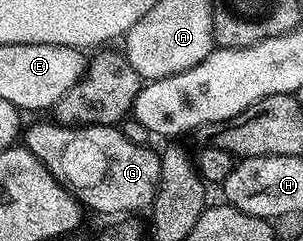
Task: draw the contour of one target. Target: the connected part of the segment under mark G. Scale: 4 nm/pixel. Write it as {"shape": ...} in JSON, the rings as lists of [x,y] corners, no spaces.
{"shape":[[[50,120],[50,122],[37,122],[28,130],[29,127],[23,134],[25,149],[30,150],[76,196],[77,201],[81,203],[82,207],[89,209],[90,206],[91,209],[98,210],[101,214],[125,214],[128,210],[141,210],[144,206],[145,209],[152,207],[155,196],[161,188],[161,154],[158,151],[153,151],[153,148],[150,148],[148,145],[133,143],[127,136],[122,134],[117,126],[64,126],[56,120]]]}

